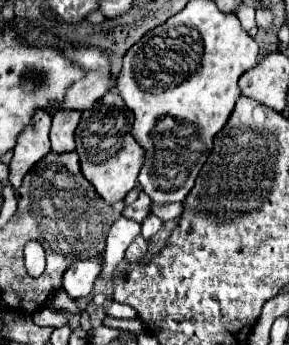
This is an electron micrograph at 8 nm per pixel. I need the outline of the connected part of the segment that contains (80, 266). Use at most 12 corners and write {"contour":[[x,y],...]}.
{"contour":[[99,259],[73,263],[63,275],[71,299],[87,297],[101,271]]}

